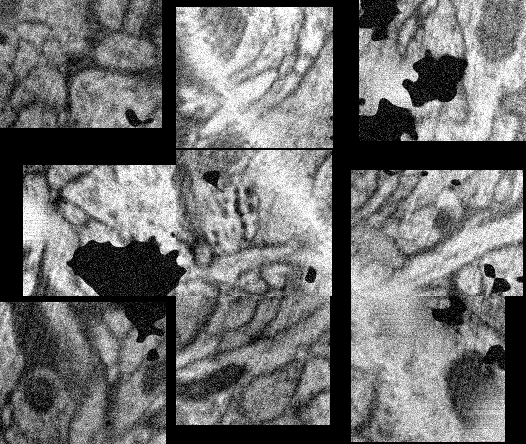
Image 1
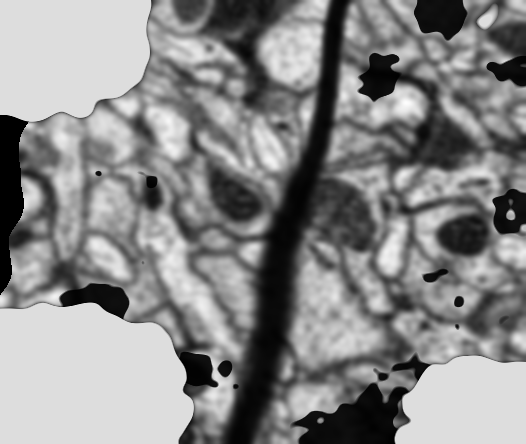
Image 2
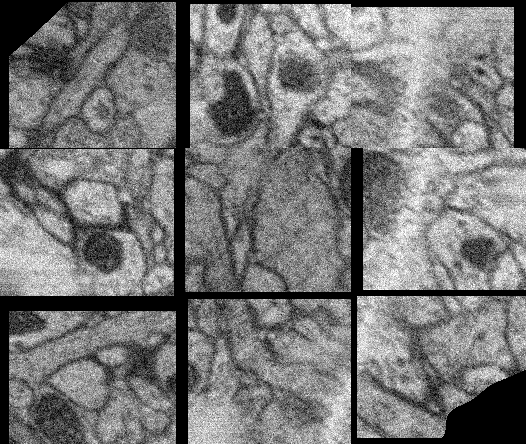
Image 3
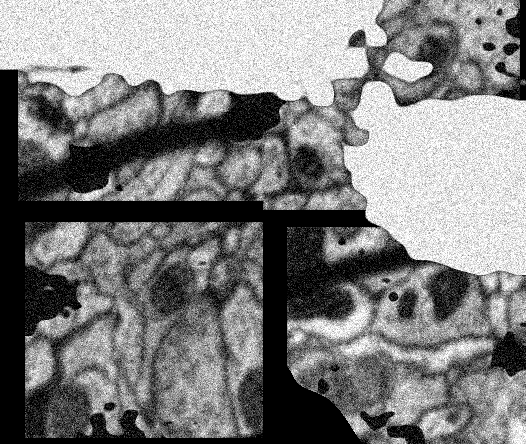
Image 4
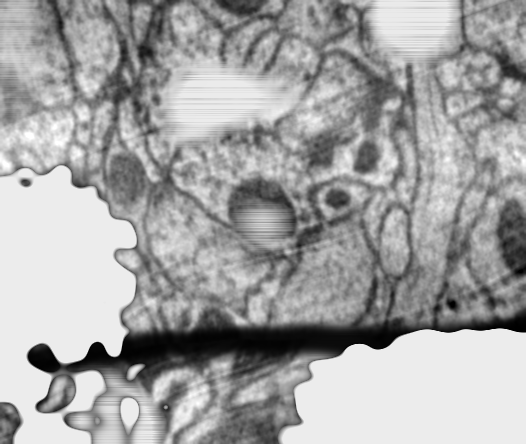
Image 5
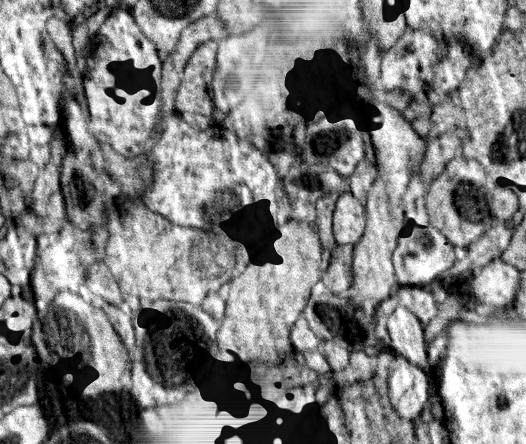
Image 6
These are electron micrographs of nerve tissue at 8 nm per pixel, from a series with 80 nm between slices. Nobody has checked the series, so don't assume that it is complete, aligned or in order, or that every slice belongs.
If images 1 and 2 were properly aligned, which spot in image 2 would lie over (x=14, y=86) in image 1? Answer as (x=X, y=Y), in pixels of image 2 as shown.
(x=412, y=25)

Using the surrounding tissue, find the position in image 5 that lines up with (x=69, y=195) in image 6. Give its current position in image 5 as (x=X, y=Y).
(x=113, y=184)

